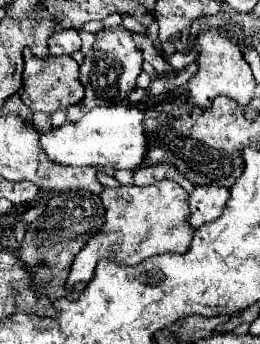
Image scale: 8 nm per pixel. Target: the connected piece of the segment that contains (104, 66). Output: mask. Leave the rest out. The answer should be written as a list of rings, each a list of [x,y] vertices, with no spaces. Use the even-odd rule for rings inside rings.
[[[113,28],[97,32],[97,40],[93,48],[85,54],[81,64],[81,84],[85,86],[85,98],[99,98],[101,102],[117,104],[127,98],[127,94],[135,88],[135,80],[141,72],[141,52],[131,40],[131,30]]]

